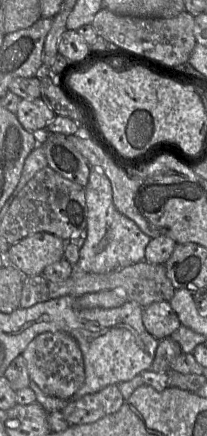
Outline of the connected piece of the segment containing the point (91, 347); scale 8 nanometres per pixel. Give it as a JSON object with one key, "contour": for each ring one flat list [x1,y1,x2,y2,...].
{"contour":[[127,301,116,308,85,309,80,314,73,313,73,319,66,320,70,326,78,326,78,332,67,333,78,343,84,361,85,381,68,398,51,397,43,393,32,381,29,387,35,393,36,401,46,412,61,411,68,404,85,395,96,393,109,385,130,381,135,376,150,369,159,341,151,336,142,322,143,308,135,302]]}

